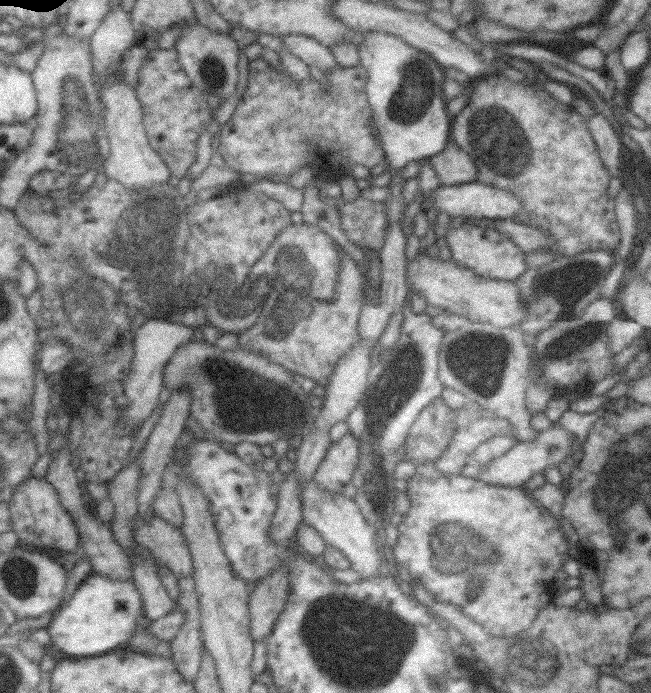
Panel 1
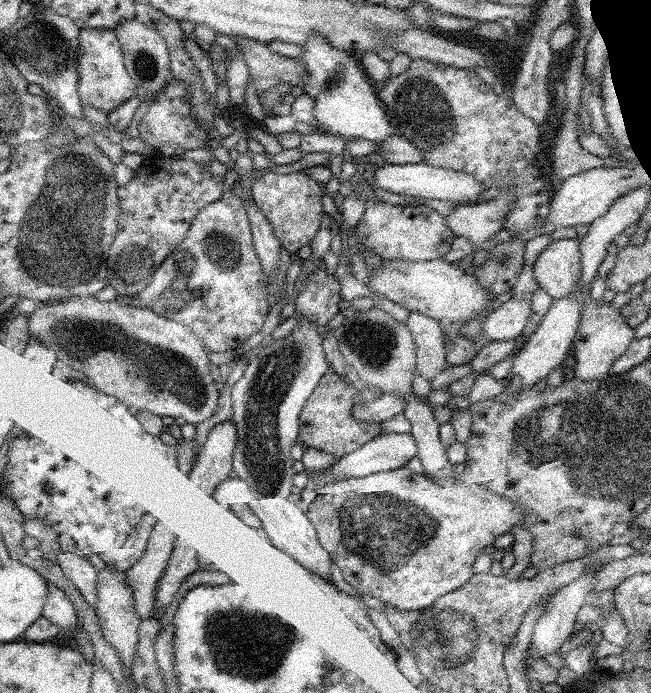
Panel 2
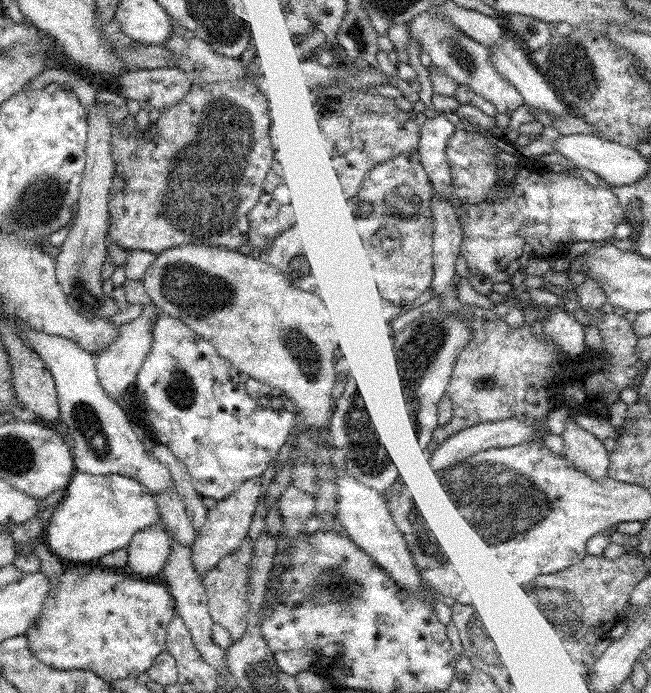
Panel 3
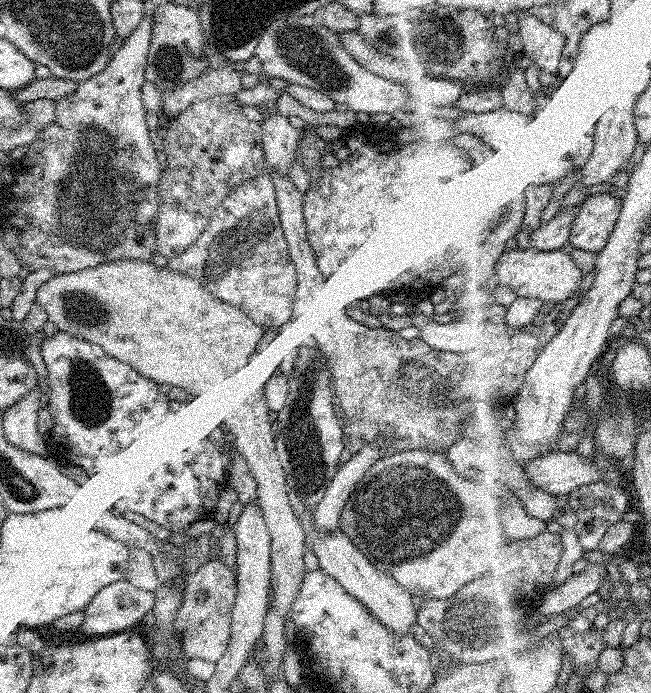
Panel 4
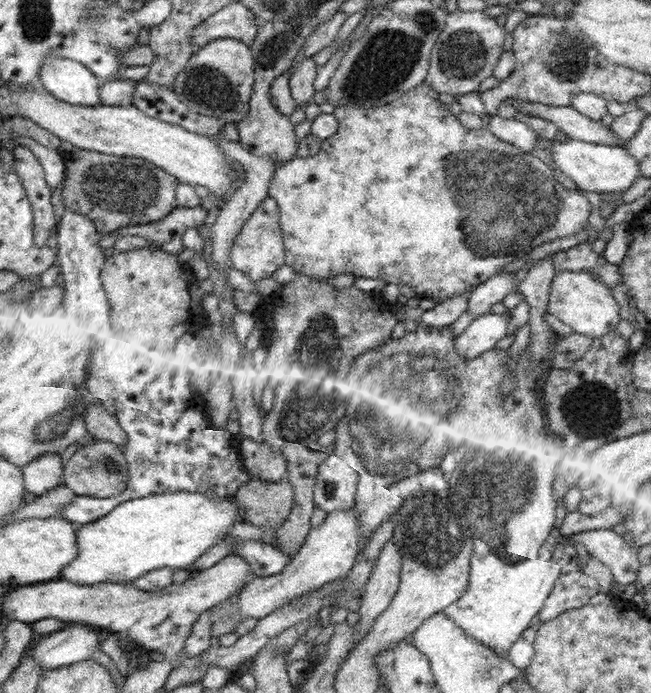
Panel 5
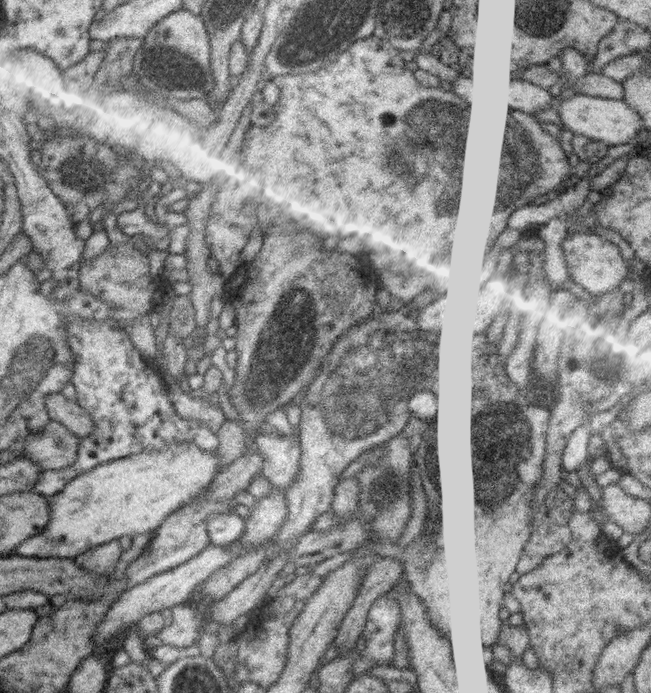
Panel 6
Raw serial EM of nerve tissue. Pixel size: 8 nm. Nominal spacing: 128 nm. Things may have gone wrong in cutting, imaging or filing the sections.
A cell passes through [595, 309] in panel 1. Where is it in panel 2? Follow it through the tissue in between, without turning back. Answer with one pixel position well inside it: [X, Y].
[508, 319]

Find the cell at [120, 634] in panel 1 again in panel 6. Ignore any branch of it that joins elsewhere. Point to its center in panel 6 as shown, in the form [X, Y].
[134, 495]

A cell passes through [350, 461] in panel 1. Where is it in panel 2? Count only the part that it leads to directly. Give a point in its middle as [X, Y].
[214, 460]

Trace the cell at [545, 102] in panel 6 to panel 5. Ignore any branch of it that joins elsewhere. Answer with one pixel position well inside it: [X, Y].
[512, 131]

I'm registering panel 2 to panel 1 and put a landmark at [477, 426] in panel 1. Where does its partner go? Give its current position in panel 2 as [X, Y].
[365, 408]

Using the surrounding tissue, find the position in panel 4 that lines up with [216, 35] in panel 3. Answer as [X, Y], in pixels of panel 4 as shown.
[66, 58]

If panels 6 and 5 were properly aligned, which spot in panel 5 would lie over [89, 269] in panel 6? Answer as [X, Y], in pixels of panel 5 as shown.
[119, 283]

